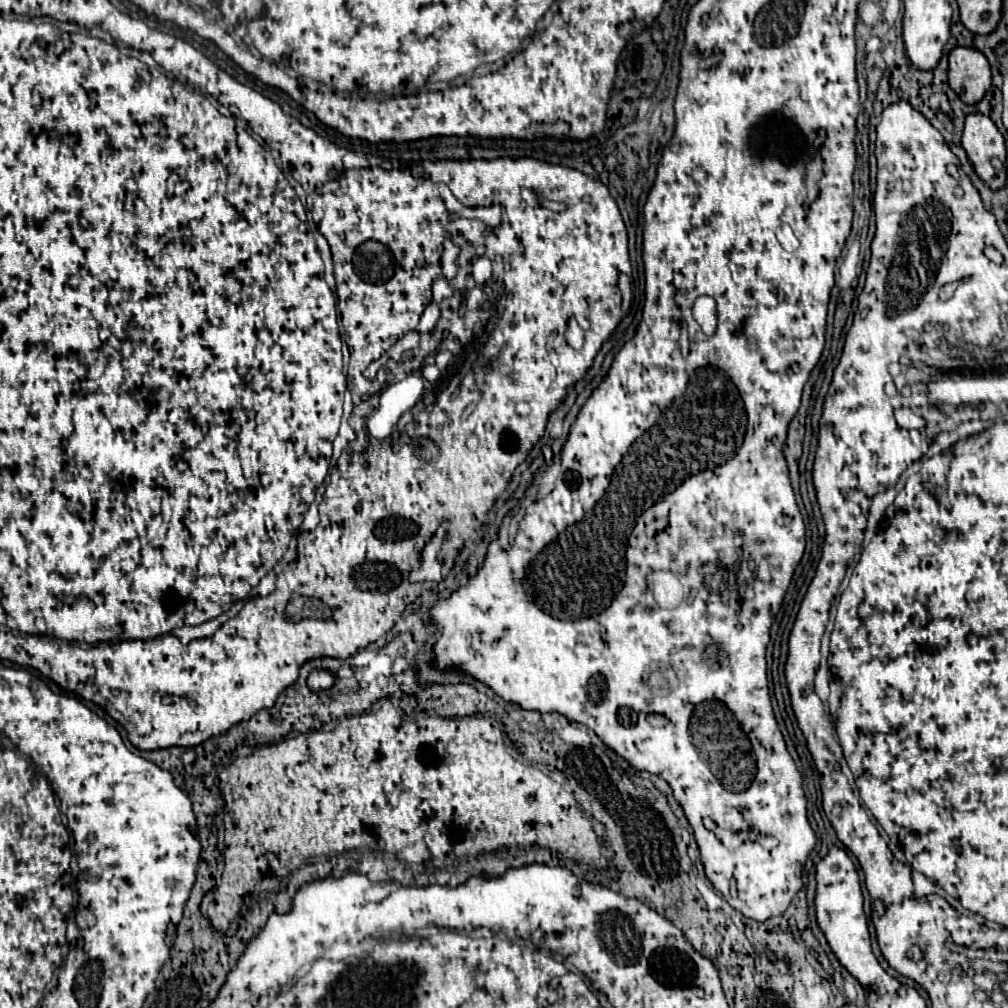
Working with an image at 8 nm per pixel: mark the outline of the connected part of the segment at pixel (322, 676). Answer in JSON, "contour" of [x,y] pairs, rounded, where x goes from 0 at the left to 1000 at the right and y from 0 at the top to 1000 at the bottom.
{"contour":[[[311,665],[305,679],[311,683],[311,685],[320,685],[320,683],[326,683],[330,681],[330,669],[326,665]]]}

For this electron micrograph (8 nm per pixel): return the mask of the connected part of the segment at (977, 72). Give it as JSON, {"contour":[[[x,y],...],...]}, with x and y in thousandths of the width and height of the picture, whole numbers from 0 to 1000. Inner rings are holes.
{"contour":[[[947,48],[941,54],[941,85],[959,103],[969,103],[983,85],[979,58],[965,48]]]}

